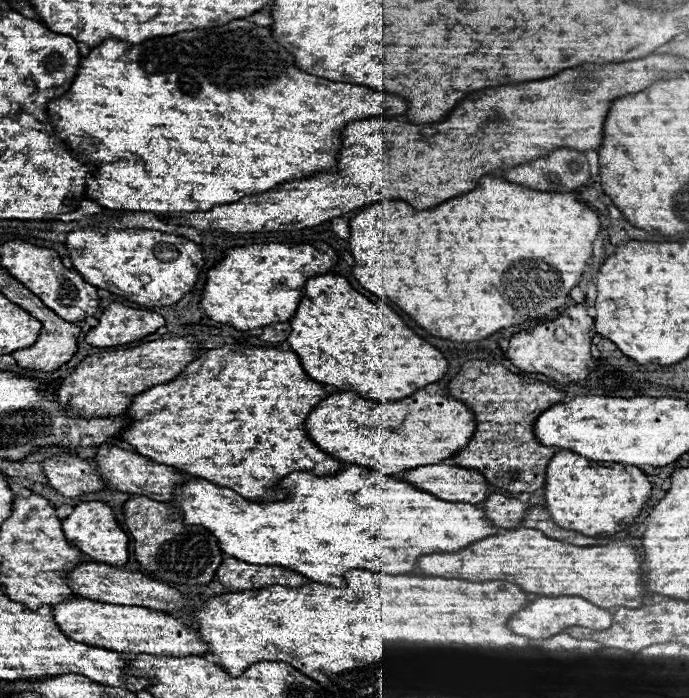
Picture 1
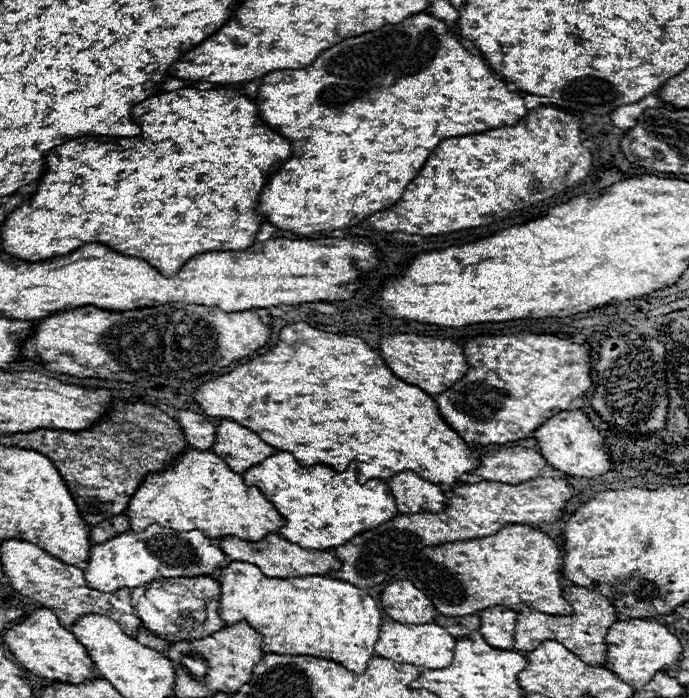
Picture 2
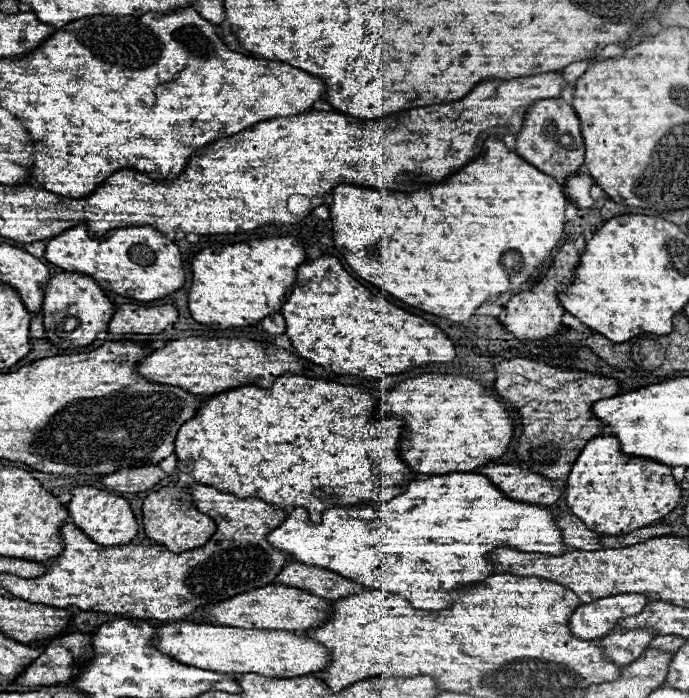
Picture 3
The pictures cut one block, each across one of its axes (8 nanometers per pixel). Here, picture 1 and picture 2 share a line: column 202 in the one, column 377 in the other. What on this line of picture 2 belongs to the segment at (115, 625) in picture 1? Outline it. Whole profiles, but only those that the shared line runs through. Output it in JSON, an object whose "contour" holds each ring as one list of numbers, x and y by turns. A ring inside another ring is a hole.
{"contour":[[384,622,380,630,380,638,376,642,376,656,402,662,402,664,414,664,422,668,446,668,454,656,456,638,452,638,446,628,438,624,400,624,400,622]]}

